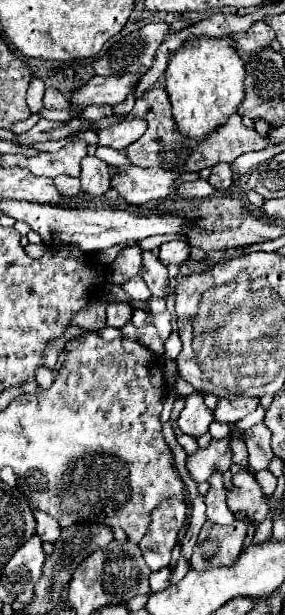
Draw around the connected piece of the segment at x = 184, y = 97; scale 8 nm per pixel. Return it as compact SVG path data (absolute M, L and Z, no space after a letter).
M191 38L177 50L165 70L165 90L173 106L177 130L195 142L215 132L243 102L245 68L227 38Z

